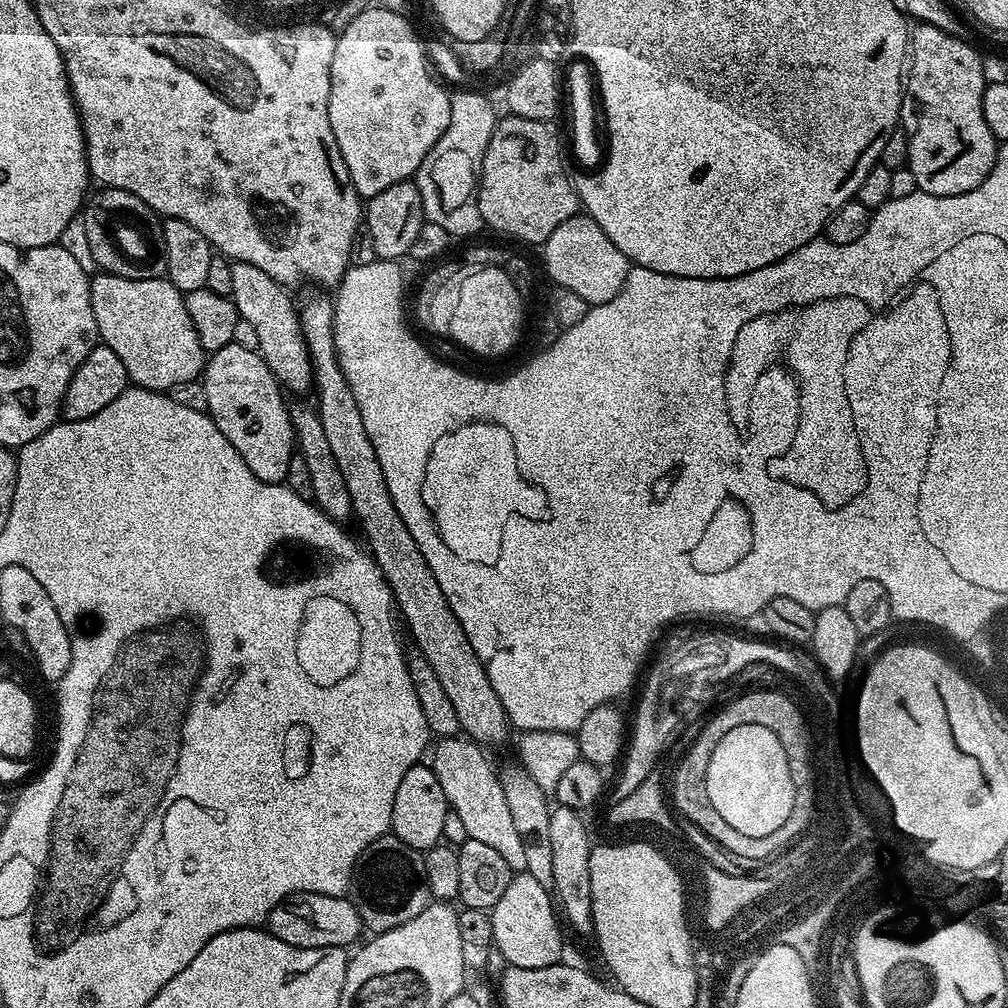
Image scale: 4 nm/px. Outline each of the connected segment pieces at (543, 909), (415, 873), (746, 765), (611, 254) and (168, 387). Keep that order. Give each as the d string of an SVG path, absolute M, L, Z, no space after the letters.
M523 871L513 875L510 886L506 886L502 898L498 898L496 905L490 910L494 934L492 943L505 955L505 962L513 968L541 968L551 964L561 963L564 952L564 940L560 937L561 921L558 919L557 909L554 907L554 897L549 889L538 882L530 873Z
M391 834L379 836L352 867L350 899L358 910L360 923L369 933L379 934L410 922L430 903L430 893L426 882L426 866L421 853L406 846L398 837Z
M734 726L718 746L714 746L714 754L710 754L710 762L706 770L706 782L704 789L712 808L738 834L746 834L750 838L762 838L778 830L786 818L790 818L790 812L794 810L794 782L790 778L790 769L786 766L786 750L782 750L782 742L778 742L778 734L774 730L768 730L765 726Z
M587 214L571 216L542 245L544 251L544 268L553 281L553 285L574 290L578 298L582 298L590 306L610 302L622 290L622 282L626 282L626 274L630 267L626 254L606 238L602 226L594 222Z
M107 274L93 275L90 280L90 306L94 310L96 335L105 348L114 350L126 366L129 381L135 387L151 392L171 393L172 388L201 379L206 363L206 353L202 342L198 342L198 330L186 314L185 293L174 287L167 278L142 278L131 280Z

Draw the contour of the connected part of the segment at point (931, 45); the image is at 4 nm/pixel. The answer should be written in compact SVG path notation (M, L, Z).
M917 23L910 32L910 67L906 72L906 87L900 101L900 124L902 125L902 131L908 135L908 163L906 166L914 174L917 189L926 194L934 194L935 196L966 194L970 190L977 188L988 177L996 161L998 141L995 134L990 130L990 126L986 126L986 118L982 114L982 94L986 83L984 79L984 61L981 53L976 53L967 42L967 39L952 36L950 33L944 33L932 25L923 23Z

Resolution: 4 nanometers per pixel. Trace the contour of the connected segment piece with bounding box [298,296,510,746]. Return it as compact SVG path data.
M312 296L305 304L299 305L298 311L304 341L312 359L314 407L334 459L342 469L342 479L346 481L346 491L352 503L352 516L364 531L367 551L376 559L403 623L404 620L408 623L408 632L416 643L415 651L430 662L430 670L438 674L442 690L446 690L450 697L458 713L460 732L481 746L500 744L510 733L508 715L494 686L490 686L490 678L478 654L474 654L474 646L470 646L470 638L466 638L466 630L462 630L462 622L458 622L454 610L450 610L450 602L446 602L446 594L442 594L434 570L430 570L422 550L418 550L418 542L414 542L410 530L406 530L406 522L402 522L394 498L390 498L382 465L378 462L378 454L374 454L374 442L370 442L370 434L366 434L366 425L362 423L362 410L358 410L358 402L354 402L354 392L350 390L350 382L346 382L346 374L342 374L342 366L336 357L333 307L329 297L327 300L324 296Z

